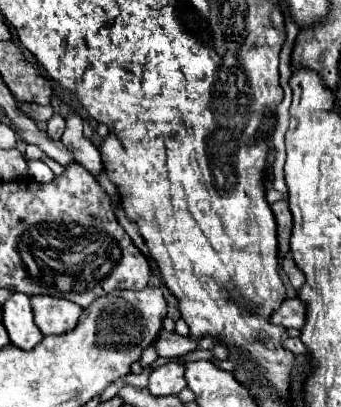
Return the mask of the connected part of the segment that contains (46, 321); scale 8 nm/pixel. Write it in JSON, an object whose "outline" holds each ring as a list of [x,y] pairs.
{"outline":[[[33,295],[31,307],[35,315],[35,325],[43,335],[61,335],[75,329],[81,315],[81,307],[59,297],[51,295]]]}

